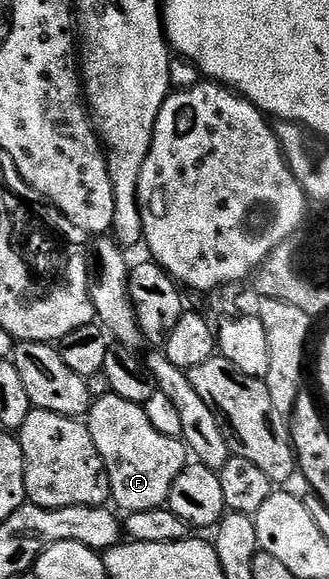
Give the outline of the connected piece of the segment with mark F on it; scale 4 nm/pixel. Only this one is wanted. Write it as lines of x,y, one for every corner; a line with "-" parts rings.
116,393
92,400
85,424
101,455
111,484
111,501
123,508
124,514
162,509
173,487
173,479
189,463
189,450
180,438
161,435
149,423
146,408
138,401
121,399

